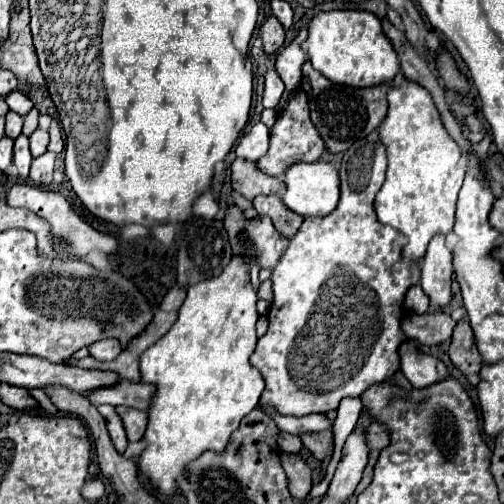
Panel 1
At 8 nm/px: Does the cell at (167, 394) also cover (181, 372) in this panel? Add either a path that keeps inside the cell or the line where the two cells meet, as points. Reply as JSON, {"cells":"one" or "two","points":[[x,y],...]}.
{"cells":"one","points":[[179,386]]}

